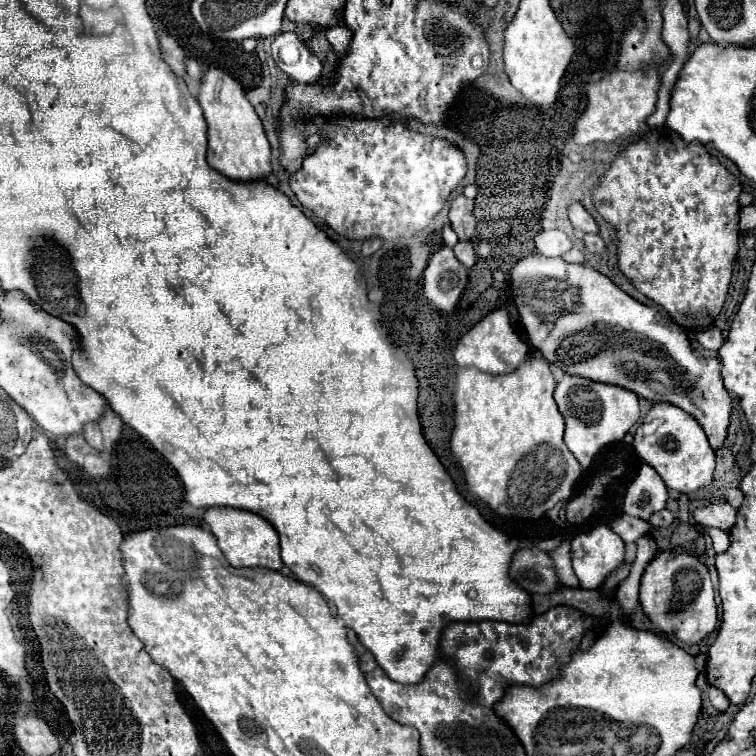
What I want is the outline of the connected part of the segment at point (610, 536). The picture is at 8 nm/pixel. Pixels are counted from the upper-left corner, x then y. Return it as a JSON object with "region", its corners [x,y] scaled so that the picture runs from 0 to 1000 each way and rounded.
{"region":[[[794,693],[780,704],[757,714],[757,751],[767,778],[788,780],[796,767],[825,743],[825,714],[810,704],[804,693]]]}

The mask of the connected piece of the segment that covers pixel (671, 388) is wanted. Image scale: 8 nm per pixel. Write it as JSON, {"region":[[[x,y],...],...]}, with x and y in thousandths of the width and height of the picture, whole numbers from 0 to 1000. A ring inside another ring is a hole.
{"region":[[[717,336],[698,339],[677,354],[677,389],[701,455],[714,463],[725,479],[751,495],[831,513],[860,532],[886,532],[923,556],[944,595],[960,587],[971,529],[955,508],[955,479],[918,463],[905,437],[881,413],[839,397],[807,368],[775,349],[751,349],[743,341],[722,341]]]}

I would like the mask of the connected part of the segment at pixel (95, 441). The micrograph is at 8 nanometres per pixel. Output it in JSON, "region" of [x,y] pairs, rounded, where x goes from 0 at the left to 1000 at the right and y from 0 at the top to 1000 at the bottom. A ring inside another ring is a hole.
{"region":[[[116,561],[116,566],[111,566],[111,579],[122,593],[127,595],[135,593],[135,574],[132,574],[130,561]]]}

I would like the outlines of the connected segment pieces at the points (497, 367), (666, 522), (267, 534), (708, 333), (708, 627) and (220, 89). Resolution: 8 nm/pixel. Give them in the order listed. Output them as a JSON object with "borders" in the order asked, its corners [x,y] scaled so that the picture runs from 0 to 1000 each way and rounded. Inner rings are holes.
{"borders":[[[[659,407],[646,418],[640,418],[606,450],[601,460],[601,476],[606,484],[627,484],[646,495],[677,492],[696,474],[698,474],[698,455],[690,452],[688,444],[680,439],[669,407]]],[[[878,672],[878,675],[873,675],[873,677],[865,677],[857,690],[860,690],[865,698],[881,698],[881,696],[886,696],[886,693],[892,690],[892,683],[889,683],[886,675]]],[[[275,672],[270,677],[270,688],[275,690],[280,706],[288,714],[291,728],[296,730],[299,741],[312,749],[347,749],[354,754],[370,754],[373,741],[370,741],[370,722],[368,722],[368,709],[360,693],[354,693],[347,683],[339,683],[328,675],[315,675],[315,672]]],[[[937,431],[937,434],[931,434],[929,439],[923,439],[923,452],[931,458],[931,460],[937,460],[937,463],[944,463],[944,466],[950,466],[952,460],[955,460],[955,455],[958,455],[958,444],[955,444],[955,437],[950,434],[950,431]]],[[[873,730],[847,765],[847,802],[865,831],[905,852],[926,852],[950,823],[944,778],[937,751],[910,730]]],[[[278,90],[267,106],[262,135],[275,164],[275,217],[304,238],[352,238],[360,230],[357,188],[347,159],[320,122],[320,114],[288,90]]]]}

